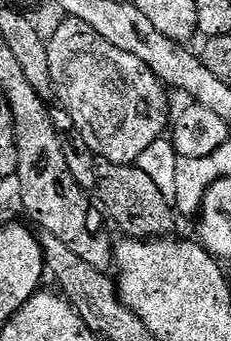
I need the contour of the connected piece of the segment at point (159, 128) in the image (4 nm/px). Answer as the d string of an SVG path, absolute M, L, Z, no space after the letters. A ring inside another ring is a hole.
M69 17L62 21L47 42L53 98L73 116L77 132L81 132L96 159L127 166L138 163L141 152L164 137L168 129L168 87L137 56L121 52L109 40L97 36L89 24Z

